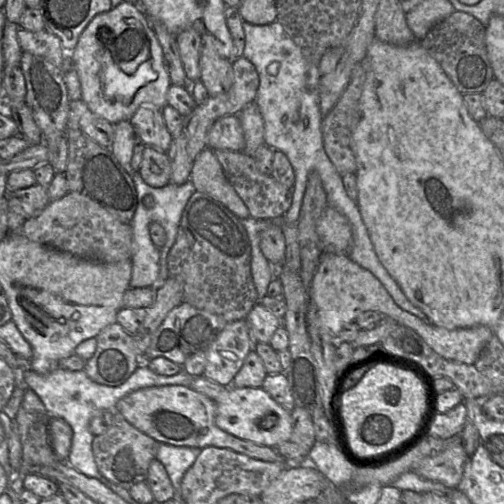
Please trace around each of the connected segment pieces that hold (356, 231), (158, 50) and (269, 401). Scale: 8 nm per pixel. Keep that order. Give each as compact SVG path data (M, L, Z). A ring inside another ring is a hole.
M243 21L243 31L245 35L245 44L242 57L247 58L255 67L259 85L254 102L257 104L263 118L264 125L264 143L281 151L286 155L291 163L295 173L295 183L292 188L292 203L289 210L282 216L274 219L255 219L248 217L246 219L239 218L244 225L251 244L251 274L255 284L259 300L266 295L267 287L272 281L272 264L267 260L260 248L261 232L270 225L281 224L297 224L300 217L300 211L303 202L303 196L307 184L308 175L315 171L319 174L324 191L327 196L328 205L333 206L341 212L349 221L352 229L352 246L349 251L349 258L356 262L362 268L369 270L384 286L394 302L404 311L418 317L419 319L430 322L426 315L416 306L414 306L405 296L396 281L390 276L388 271L379 261L367 229L363 223L359 208L344 188L342 177L337 172L335 166L330 161L323 147L323 138L321 131L321 123L323 116L319 107L319 69L314 63L308 62L302 54L301 48L285 33L282 25L277 21L266 25L253 25Z
M122 1L109 11L94 16L80 34L76 47L68 52L71 67L78 74L81 100L88 109L111 124L129 121L141 106L162 109L167 105L167 91L171 80L167 72L161 45L150 26L150 19L138 4Z
M226 386L216 399L215 423L233 436L267 447L275 447L289 441L292 432L290 413L277 404L262 387ZM269 414L277 416L277 423L271 429L260 428L260 420Z

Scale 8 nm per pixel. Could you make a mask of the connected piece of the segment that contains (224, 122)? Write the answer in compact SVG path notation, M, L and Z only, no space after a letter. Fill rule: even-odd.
M225 115L214 122L206 138L206 147L243 152L245 141L237 115Z

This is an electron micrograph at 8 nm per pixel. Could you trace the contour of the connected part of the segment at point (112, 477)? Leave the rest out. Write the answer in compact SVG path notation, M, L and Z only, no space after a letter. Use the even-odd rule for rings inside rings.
M116 413L110 428L94 437L92 451L99 472L110 482L129 490L134 484L146 480L149 465L156 458L159 444Z

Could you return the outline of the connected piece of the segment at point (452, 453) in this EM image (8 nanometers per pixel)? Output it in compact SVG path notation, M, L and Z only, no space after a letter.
M453 444L442 452L423 459L416 473L448 488L457 488L463 476L465 462L466 451L463 444Z

